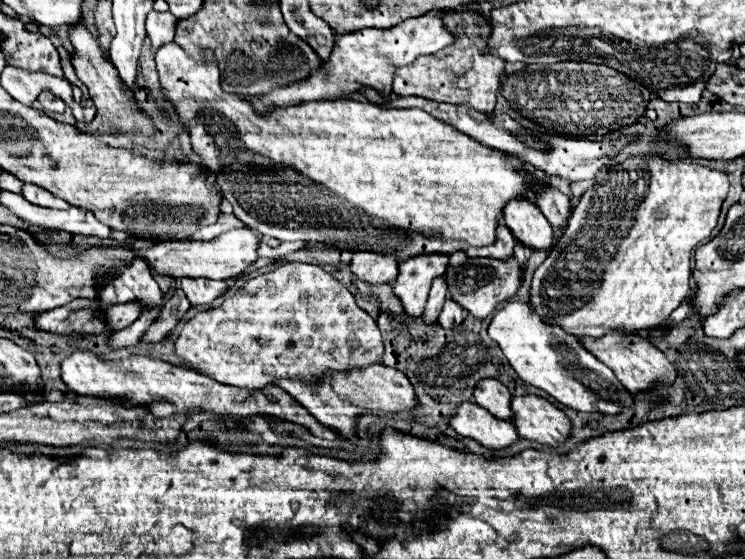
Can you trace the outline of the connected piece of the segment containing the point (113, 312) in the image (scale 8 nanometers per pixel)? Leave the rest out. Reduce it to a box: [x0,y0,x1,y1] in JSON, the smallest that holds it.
[106,302,142,330]

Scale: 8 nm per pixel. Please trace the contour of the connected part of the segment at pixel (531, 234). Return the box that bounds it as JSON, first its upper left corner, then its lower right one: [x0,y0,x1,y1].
[504,198,552,250]

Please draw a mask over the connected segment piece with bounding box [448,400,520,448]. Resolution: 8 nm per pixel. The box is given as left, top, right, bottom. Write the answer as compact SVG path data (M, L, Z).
M468 400L456 406L456 412L448 416L448 422L460 436L474 438L488 448L506 448L520 438L510 420L498 420L482 406Z

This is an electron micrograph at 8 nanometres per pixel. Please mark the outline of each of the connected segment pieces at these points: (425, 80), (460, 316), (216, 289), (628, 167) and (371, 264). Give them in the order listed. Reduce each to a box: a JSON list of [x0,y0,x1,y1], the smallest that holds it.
[[392,10,506,114],[438,298,466,328],[180,278,226,304],[530,156,728,336],[352,252,398,284]]

